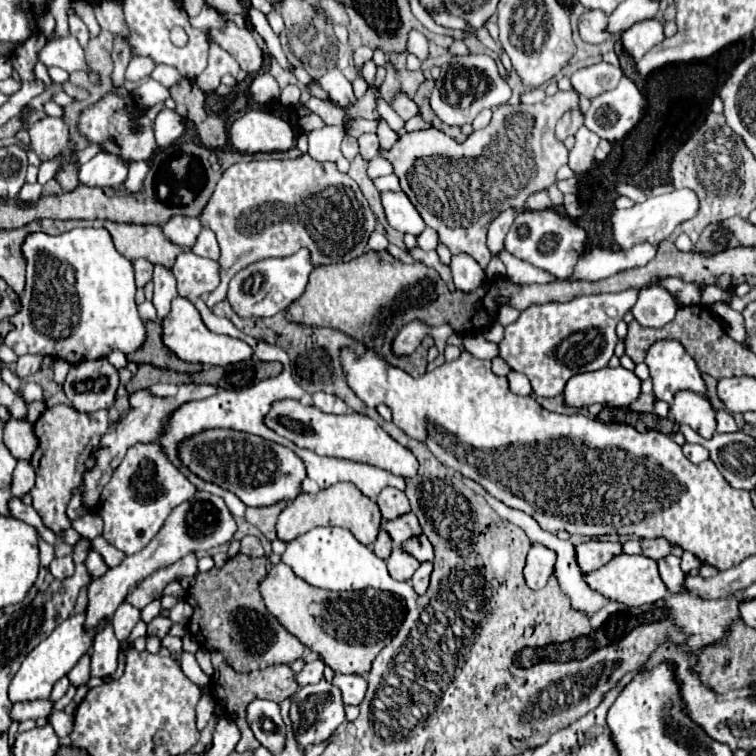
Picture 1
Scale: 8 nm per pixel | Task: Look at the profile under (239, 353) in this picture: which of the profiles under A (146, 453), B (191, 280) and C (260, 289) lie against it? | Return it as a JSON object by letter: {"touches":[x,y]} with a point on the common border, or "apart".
{"A":"apart","B":{"touches":[184,297]},"C":"apart"}

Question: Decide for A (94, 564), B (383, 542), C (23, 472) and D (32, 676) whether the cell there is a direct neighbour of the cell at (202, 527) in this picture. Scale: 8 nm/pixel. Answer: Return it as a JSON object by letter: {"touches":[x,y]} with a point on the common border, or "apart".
{"A":{"touches":[101,575]},"B":"apart","C":"apart","D":{"touches":[96,624]}}

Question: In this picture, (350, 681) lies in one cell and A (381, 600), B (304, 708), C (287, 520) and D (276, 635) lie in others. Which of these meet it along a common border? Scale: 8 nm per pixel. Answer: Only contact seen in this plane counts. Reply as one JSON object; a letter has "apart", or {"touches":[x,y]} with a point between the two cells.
{"A":{"touches":[350,674]},"B":{"touches":[339,690]},"C":"apart","D":"apart"}

